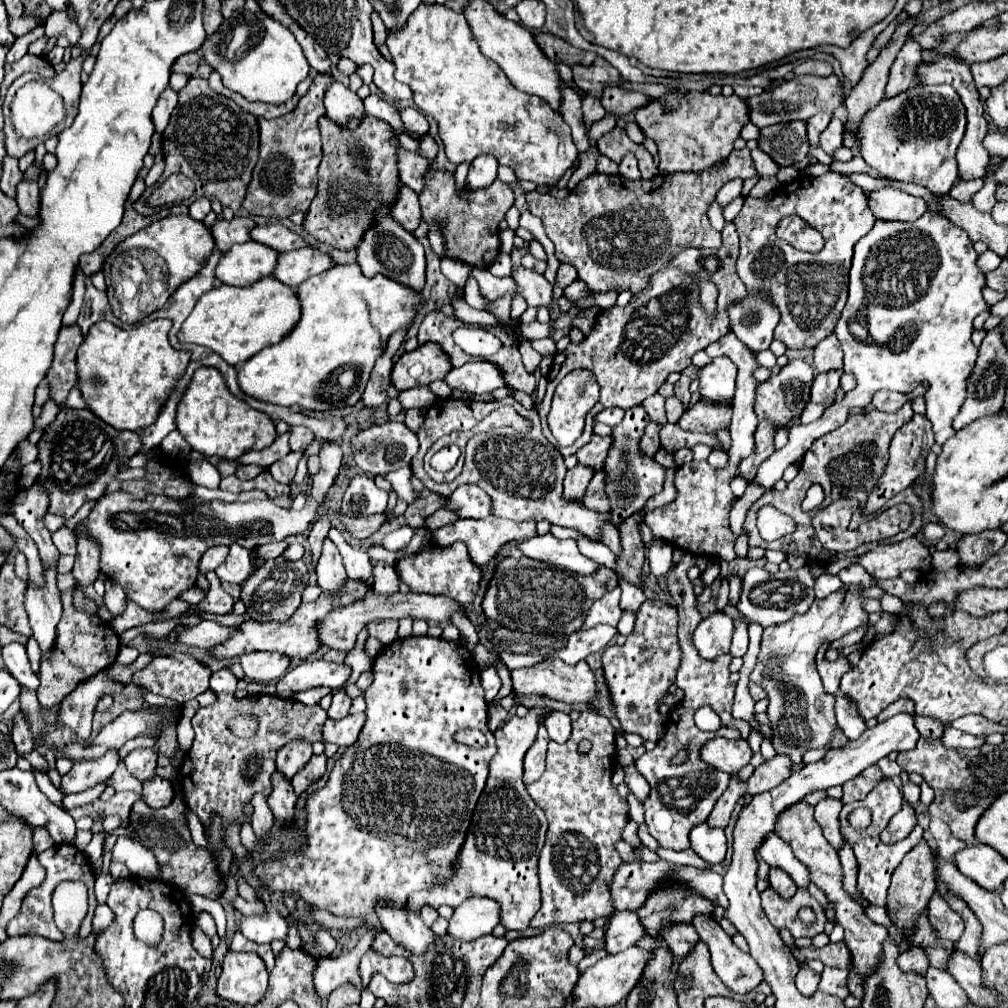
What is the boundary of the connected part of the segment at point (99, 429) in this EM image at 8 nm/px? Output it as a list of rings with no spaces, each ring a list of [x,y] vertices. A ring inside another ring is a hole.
[[[66,408],[60,410],[58,418],[46,428],[46,434],[38,442],[38,448],[38,460],[42,464],[42,474],[38,480],[50,490],[48,512],[72,518],[84,502],[98,500],[104,494],[106,484],[114,480],[118,466],[140,450],[140,440],[136,432],[118,432],[86,408]]]

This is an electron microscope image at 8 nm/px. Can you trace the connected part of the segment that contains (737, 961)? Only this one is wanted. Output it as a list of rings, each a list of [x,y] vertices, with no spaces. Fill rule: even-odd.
[[[696,916],[692,926],[700,934],[700,940],[710,948],[714,972],[732,992],[746,994],[764,980],[762,968],[758,968],[756,960],[736,948],[732,938],[720,928],[714,918]]]

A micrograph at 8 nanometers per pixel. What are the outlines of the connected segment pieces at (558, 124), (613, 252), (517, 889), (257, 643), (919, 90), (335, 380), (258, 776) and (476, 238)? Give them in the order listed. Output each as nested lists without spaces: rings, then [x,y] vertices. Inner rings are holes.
[[[420,4],[402,30],[388,34],[386,44],[396,66],[396,78],[412,88],[416,106],[438,122],[440,138],[450,162],[462,164],[472,162],[480,154],[492,154],[498,164],[512,168],[518,180],[530,180],[538,186],[558,184],[564,172],[576,162],[578,152],[570,138],[570,126],[542,98],[522,94],[506,80],[504,72],[480,52],[468,22],[460,12],[454,12],[448,6]]]
[[[748,148],[734,150],[722,168],[706,172],[678,172],[656,176],[652,180],[626,180],[624,176],[592,174],[584,178],[564,200],[548,194],[528,192],[526,202],[554,242],[554,254],[560,262],[576,266],[578,278],[594,292],[630,290],[640,292],[650,276],[664,268],[684,248],[718,249],[721,233],[708,222],[708,208],[716,192],[732,178],[756,176],[754,160]]]
[[[530,708],[528,714],[524,718],[514,716],[512,720],[504,722],[496,732],[496,754],[490,760],[488,766],[488,782],[484,792],[480,794],[478,800],[478,808],[474,810],[474,820],[470,822],[470,832],[466,832],[466,840],[458,852],[458,860],[454,862],[454,874],[450,876],[450,880],[444,880],[442,884],[438,884],[438,888],[432,888],[428,892],[416,892],[410,896],[408,906],[414,912],[420,912],[420,908],[424,904],[430,904],[434,908],[438,908],[440,904],[448,904],[448,906],[458,906],[460,902],[464,902],[466,898],[472,896],[486,896],[496,900],[502,906],[500,918],[502,924],[508,930],[526,930],[530,926],[530,920],[534,918],[534,914],[540,908],[540,886],[538,886],[538,856],[544,848],[544,838],[546,838],[546,830],[548,830],[548,822],[546,816],[542,812],[540,806],[536,806],[536,802],[530,798],[530,794],[526,792],[526,786],[522,782],[522,760],[526,750],[530,748],[530,744],[534,744],[534,736],[538,732],[538,716],[546,718],[550,710],[546,708]]]
[[[348,580],[340,596],[330,596],[330,594],[322,592],[316,602],[312,602],[312,604],[302,604],[302,606],[298,608],[298,612],[294,612],[294,616],[290,616],[290,620],[286,620],[286,622],[254,622],[254,620],[244,622],[244,624],[238,628],[238,632],[234,632],[234,636],[230,636],[230,640],[226,640],[226,644],[214,646],[214,648],[210,650],[210,654],[212,654],[216,660],[228,660],[228,658],[238,658],[238,656],[248,654],[248,652],[270,650],[270,652],[278,652],[278,654],[284,654],[284,656],[290,656],[290,658],[306,660],[312,652],[316,652],[316,650],[320,648],[318,636],[316,636],[316,624],[318,624],[330,610],[340,608],[340,606],[348,606],[348,604],[360,600],[366,592],[368,592],[368,588],[366,588],[362,582]]]
[[[914,84],[906,92],[900,92],[898,96],[884,98],[874,110],[862,116],[860,126],[858,126],[858,150],[870,168],[880,170],[882,174],[894,180],[920,184],[938,196],[938,194],[946,194],[956,180],[954,154],[964,136],[964,130],[966,130],[964,104],[960,102],[960,96],[954,92],[954,88]]]
[[[358,264],[332,266],[326,272],[304,280],[296,288],[300,302],[300,322],[282,338],[282,342],[264,348],[238,370],[238,386],[252,398],[278,406],[298,406],[312,412],[332,412],[336,408],[354,406],[366,388],[376,358],[384,352],[388,336],[400,328],[408,328],[420,310],[422,298],[386,276],[366,278]]]
[[[218,670],[212,674],[210,678],[210,690],[216,694],[216,702],[210,706],[202,706],[198,708],[198,712],[192,718],[192,728],[196,732],[194,744],[190,748],[190,752],[186,752],[184,762],[180,766],[180,782],[182,782],[182,798],[188,810],[192,810],[198,820],[202,822],[204,828],[210,828],[210,820],[214,816],[222,818],[222,844],[226,844],[226,830],[232,822],[238,822],[240,826],[250,822],[250,818],[244,814],[244,806],[250,804],[254,794],[264,794],[266,798],[270,796],[270,776],[276,770],[276,752],[278,748],[294,742],[294,740],[304,740],[314,744],[316,740],[322,738],[322,724],[328,718],[326,712],[320,708],[320,704],[316,706],[306,706],[294,698],[284,700],[278,696],[266,696],[266,694],[254,694],[254,696],[246,696],[242,700],[236,700],[235,690],[237,688],[237,678],[230,670]],[[234,716],[256,716],[260,720],[260,728],[256,732],[256,736],[242,740],[236,738],[230,730],[228,730],[228,720]]]
[[[430,170],[426,176],[426,188],[420,194],[422,218],[428,226],[440,228],[446,242],[446,256],[460,260],[470,266],[486,268],[494,262],[500,252],[498,222],[504,218],[506,210],[514,204],[514,192],[508,184],[494,180],[482,190],[456,190],[454,174],[442,170]]]

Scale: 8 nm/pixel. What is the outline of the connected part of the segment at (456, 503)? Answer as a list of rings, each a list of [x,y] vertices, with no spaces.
[[[464,484],[448,498],[448,510],[456,510],[458,518],[482,518],[490,514],[490,498],[484,490],[474,484]]]

